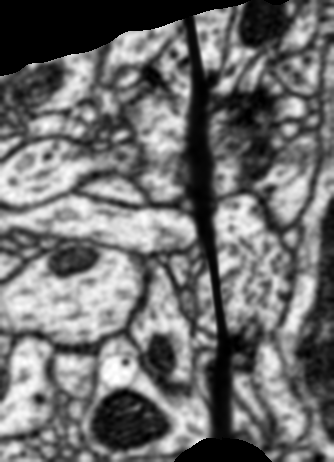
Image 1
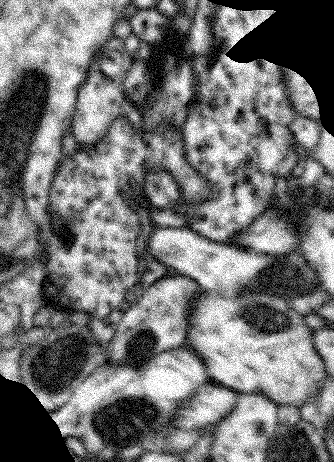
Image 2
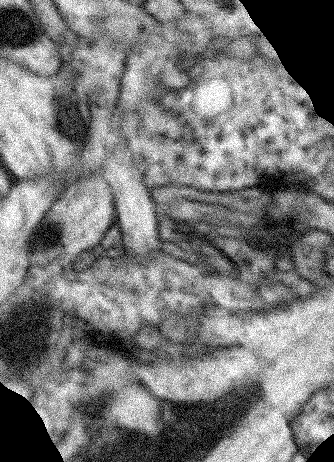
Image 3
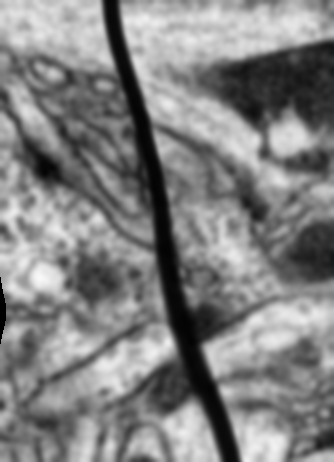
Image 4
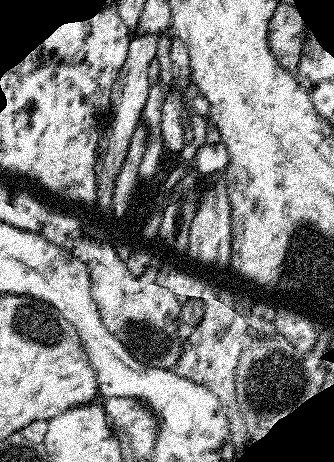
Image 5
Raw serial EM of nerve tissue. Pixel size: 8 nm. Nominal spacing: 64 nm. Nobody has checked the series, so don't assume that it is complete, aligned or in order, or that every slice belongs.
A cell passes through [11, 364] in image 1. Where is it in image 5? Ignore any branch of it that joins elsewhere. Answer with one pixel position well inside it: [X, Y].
[85, 456]

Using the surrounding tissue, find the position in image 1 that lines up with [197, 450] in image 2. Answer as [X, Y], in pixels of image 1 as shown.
[67, 422]

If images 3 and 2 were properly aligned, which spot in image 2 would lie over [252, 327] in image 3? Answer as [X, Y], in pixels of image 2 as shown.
[69, 84]

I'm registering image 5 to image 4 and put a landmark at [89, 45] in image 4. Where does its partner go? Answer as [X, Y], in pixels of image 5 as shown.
[223, 69]

